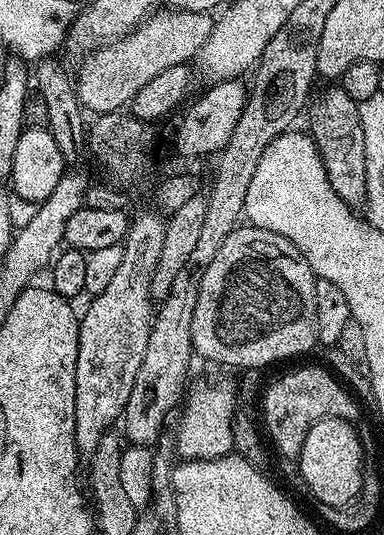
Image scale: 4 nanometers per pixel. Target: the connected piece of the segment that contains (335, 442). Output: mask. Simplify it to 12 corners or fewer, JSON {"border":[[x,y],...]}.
{"border":[[328,416],[295,467],[329,510],[357,498],[367,461],[356,427]]}

